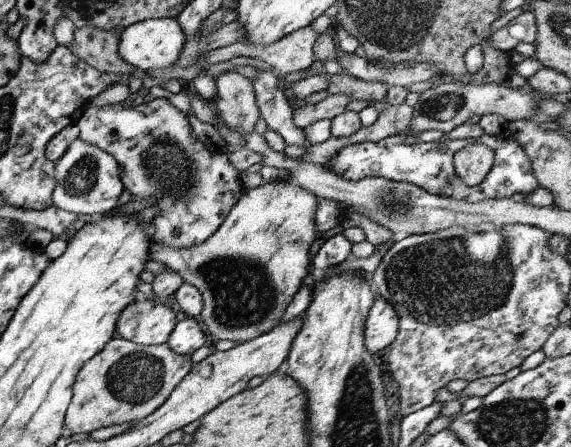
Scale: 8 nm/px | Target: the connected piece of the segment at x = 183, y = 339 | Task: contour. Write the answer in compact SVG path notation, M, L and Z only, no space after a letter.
M185 317L174 325L166 344L175 355L190 356L194 350L204 345L206 335L197 318Z

